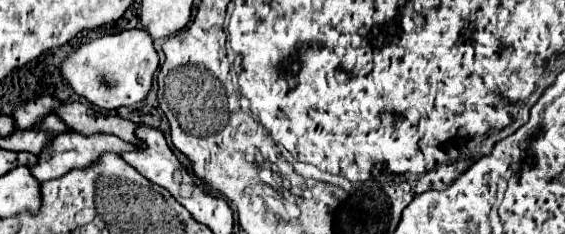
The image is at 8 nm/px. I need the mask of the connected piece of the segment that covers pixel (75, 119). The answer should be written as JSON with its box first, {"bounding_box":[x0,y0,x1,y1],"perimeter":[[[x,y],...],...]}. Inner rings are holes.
{"bounding_box":[56,101,144,145],"perimeter":[[[80,101],[76,103],[64,103],[60,109],[56,109],[56,115],[64,119],[72,127],[72,131],[80,131],[84,135],[94,135],[94,133],[112,133],[132,145],[144,143],[136,137],[136,129],[140,127],[138,123],[124,119],[120,115],[102,115],[96,113],[90,105],[84,105]]]}

